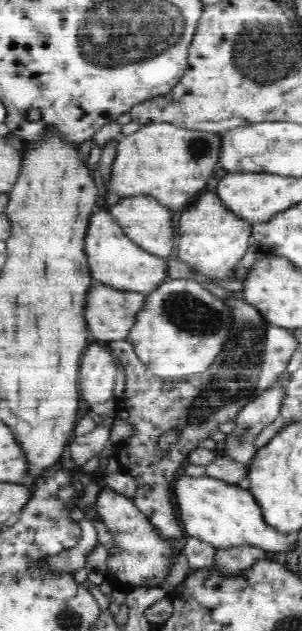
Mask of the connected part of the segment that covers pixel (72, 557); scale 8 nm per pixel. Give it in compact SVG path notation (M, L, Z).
M87 517L76 518L76 522L81 528L80 542L75 547L33 560L31 566L35 572L39 572L41 576L73 578L75 572L84 568L85 559L96 546L97 538L94 527Z

